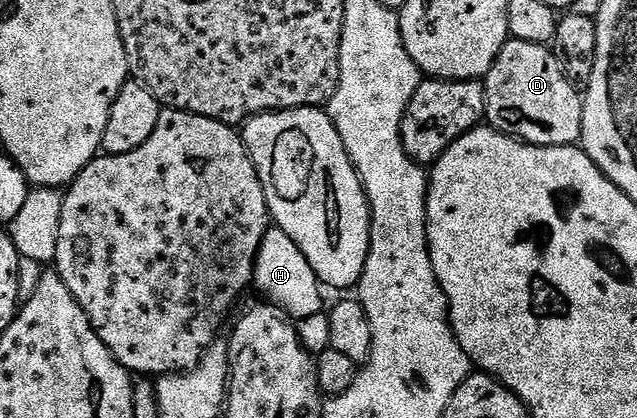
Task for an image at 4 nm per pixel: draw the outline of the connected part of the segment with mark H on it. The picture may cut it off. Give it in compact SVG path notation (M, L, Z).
M275 227L269 228L262 239L260 250L256 256L254 289L261 293L265 302L283 311L289 318L303 319L321 312L325 307L322 286L314 275L310 263L298 251L298 247L285 233Z

